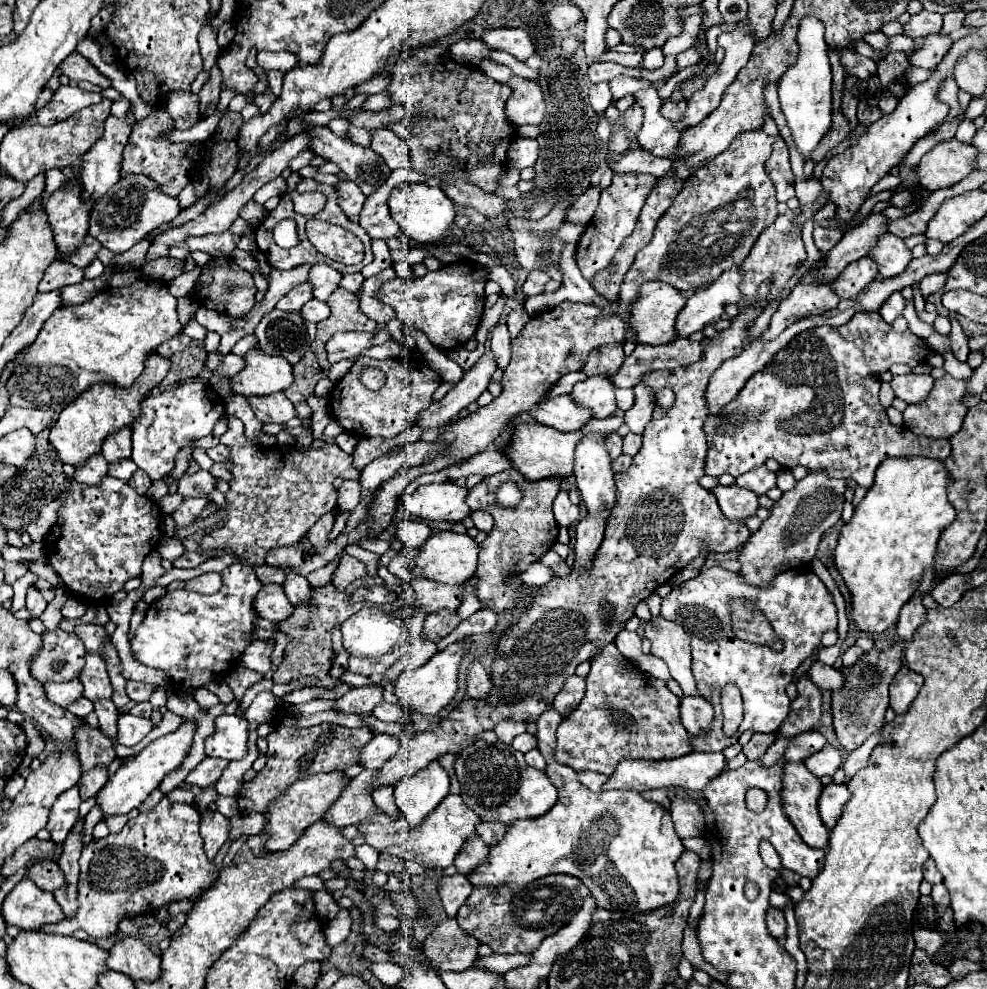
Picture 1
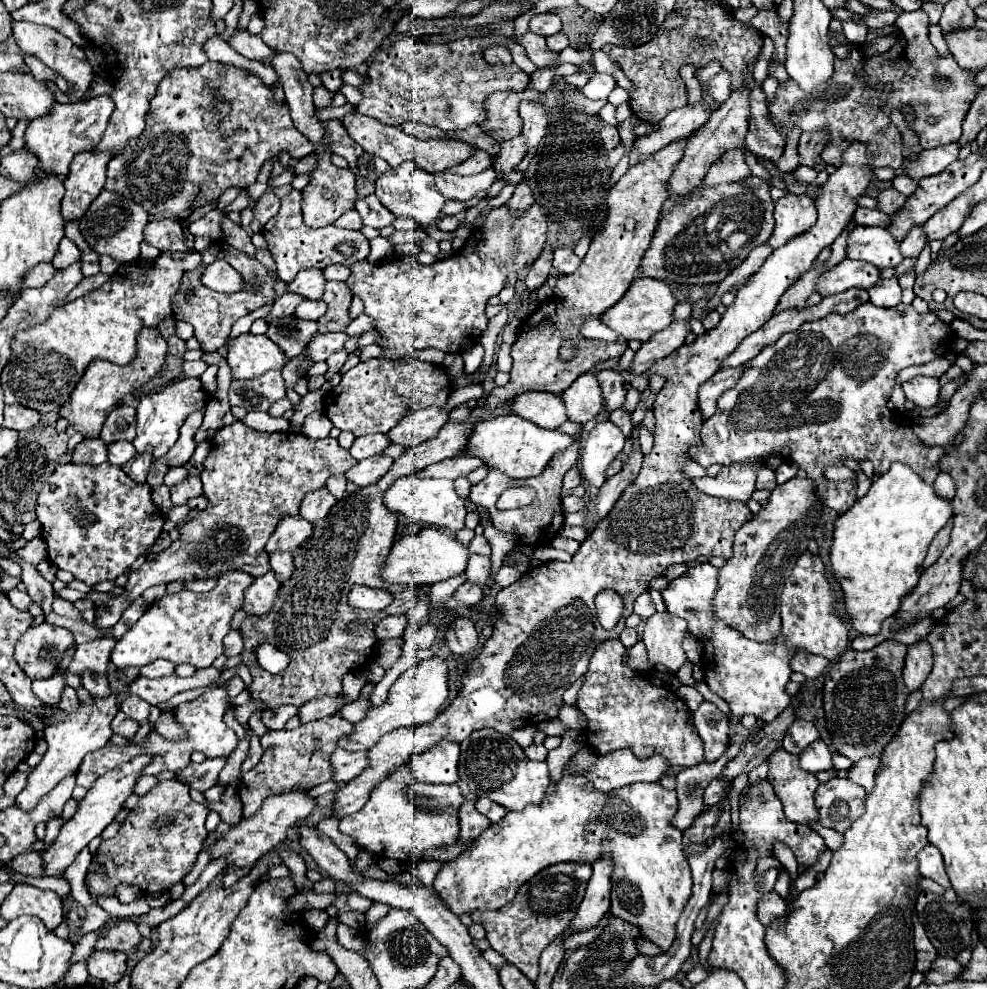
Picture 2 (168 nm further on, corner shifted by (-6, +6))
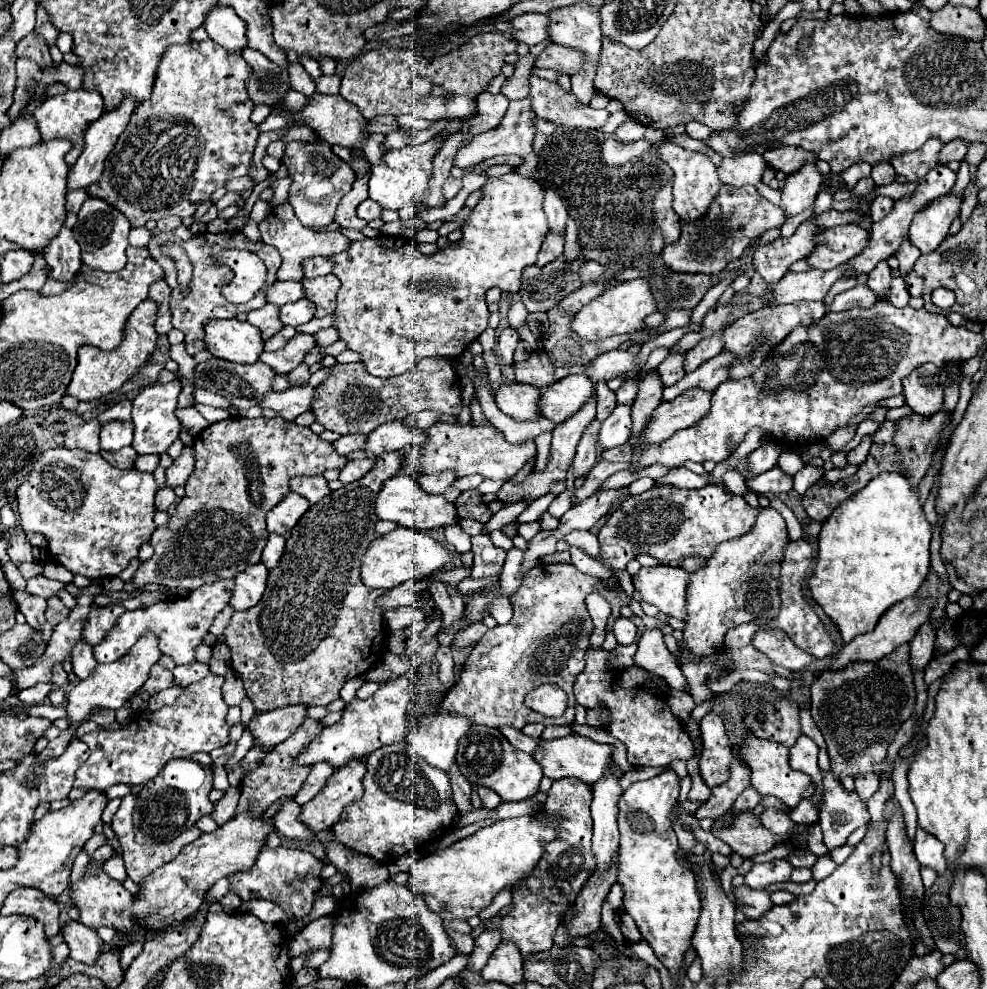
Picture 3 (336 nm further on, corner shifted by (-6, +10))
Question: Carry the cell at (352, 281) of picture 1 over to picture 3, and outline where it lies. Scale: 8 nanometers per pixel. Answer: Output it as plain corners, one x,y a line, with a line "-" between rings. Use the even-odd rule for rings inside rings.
313,257
313,259
305,261
303,267
305,267
305,277
319,277
319,275
333,273
335,263
327,257

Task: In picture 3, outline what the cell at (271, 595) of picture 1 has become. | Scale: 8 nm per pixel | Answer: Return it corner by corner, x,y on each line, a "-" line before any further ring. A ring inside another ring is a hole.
255,563
247,567
243,573
235,577
235,591
231,597
231,607
235,611
247,611
259,603
263,591
267,587
267,567
263,563

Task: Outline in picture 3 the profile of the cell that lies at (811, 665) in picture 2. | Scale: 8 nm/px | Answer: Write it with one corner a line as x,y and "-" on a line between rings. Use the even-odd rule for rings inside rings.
761,629
753,637
753,645
761,653
765,653
775,665
787,667
791,671
801,671
817,661
809,653
803,653
803,649
799,649
791,641
791,637
787,637
787,633
783,633
781,629
769,629
769,631

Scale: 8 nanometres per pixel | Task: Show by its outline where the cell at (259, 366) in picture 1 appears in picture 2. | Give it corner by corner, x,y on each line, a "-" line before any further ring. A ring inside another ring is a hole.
239,335
229,337
227,363
235,379
255,379
269,369
283,369
283,351
269,341
267,335

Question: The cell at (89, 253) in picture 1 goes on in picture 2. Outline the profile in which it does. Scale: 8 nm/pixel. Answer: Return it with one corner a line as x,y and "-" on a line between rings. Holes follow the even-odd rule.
61,239
59,243
59,249
57,249
57,255
53,257
51,265
55,269
65,269
67,265
71,265
71,261
81,261
81,251
77,249
77,245
71,241
71,239

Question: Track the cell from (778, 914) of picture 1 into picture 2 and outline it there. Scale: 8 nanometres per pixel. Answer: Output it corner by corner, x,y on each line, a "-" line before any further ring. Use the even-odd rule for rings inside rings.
775,891
765,893
765,895
759,899
759,905
757,905
757,917
759,917
759,921
761,921
765,927
767,927
773,919
783,917
785,911
787,911
785,899
781,899

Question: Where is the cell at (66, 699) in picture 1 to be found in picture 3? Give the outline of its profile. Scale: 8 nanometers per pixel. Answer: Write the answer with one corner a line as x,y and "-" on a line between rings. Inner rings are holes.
39,683
39,685
33,685
31,689
23,689
17,697
23,705
41,705
51,693
51,687
53,687
51,683

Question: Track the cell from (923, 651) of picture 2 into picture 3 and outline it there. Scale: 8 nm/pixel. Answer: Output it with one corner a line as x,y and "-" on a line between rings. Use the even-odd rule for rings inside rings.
923,623
917,631
917,635
909,643
911,647
911,667
913,671
923,671
929,661
933,659
933,647
935,647
935,631
931,623

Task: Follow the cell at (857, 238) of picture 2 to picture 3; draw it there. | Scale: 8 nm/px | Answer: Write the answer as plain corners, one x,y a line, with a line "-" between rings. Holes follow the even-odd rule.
841,225
825,229
817,235
817,247
807,257
817,269
833,269
839,263
851,261
869,245
869,231
859,225

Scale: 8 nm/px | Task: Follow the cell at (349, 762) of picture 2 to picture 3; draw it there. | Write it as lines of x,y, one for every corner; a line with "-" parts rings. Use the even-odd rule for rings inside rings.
315,763
307,781
305,781
305,785
297,793
297,803
305,805
307,801
311,801
325,787
325,783
333,775
333,771
335,769
331,769
331,765
327,765
327,763

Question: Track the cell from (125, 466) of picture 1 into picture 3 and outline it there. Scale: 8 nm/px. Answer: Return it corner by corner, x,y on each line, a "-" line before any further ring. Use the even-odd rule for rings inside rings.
111,421
101,427
101,449
103,451
119,451
121,447
131,445
133,437
133,425

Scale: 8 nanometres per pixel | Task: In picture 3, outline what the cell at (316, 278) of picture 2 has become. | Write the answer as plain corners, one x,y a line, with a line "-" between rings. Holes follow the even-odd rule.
275,281
267,289
267,303
285,305
303,299
303,281

